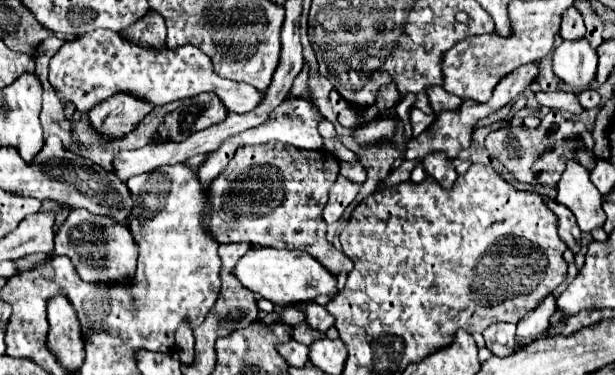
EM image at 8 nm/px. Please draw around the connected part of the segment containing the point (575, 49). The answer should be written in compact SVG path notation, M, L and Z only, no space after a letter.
M586 39L562 41L554 51L554 73L572 89L588 87L596 77L598 55Z

